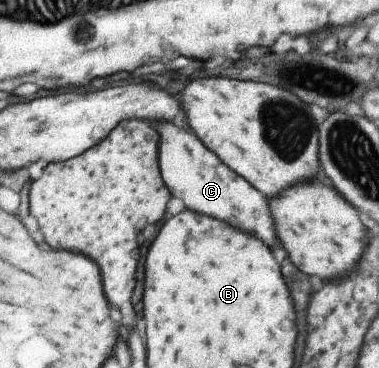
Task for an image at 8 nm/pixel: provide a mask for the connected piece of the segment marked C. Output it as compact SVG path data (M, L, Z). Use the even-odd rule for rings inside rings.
M159 119L157 124L153 124L153 128L159 134L157 146L159 172L171 196L179 198L183 206L193 212L229 222L239 230L255 234L257 238L261 238L261 242L269 246L271 242L277 244L271 218L267 214L265 198L255 188L251 188L241 176L233 174L225 164L221 164L221 160L213 152L203 148L201 142L181 122L169 121L165 124L163 119Z

